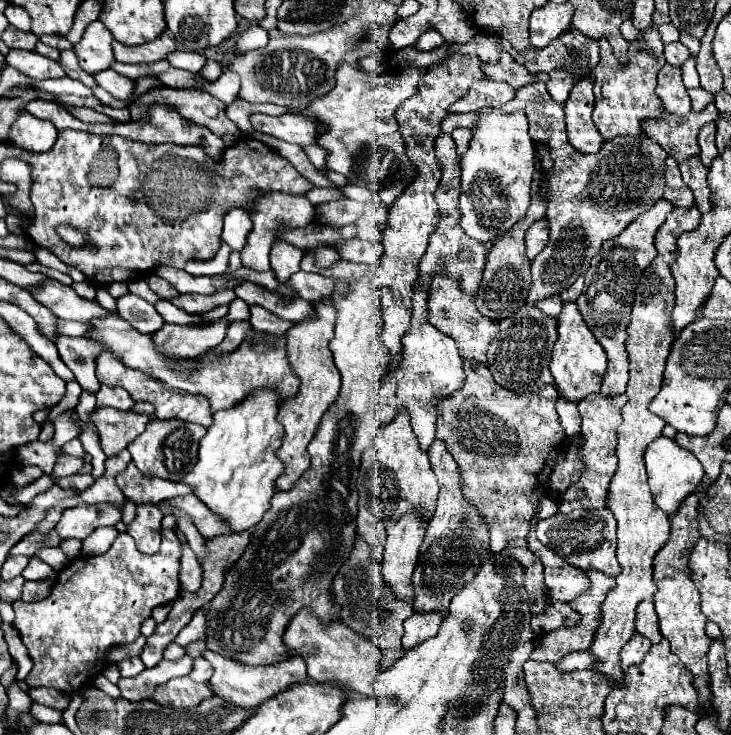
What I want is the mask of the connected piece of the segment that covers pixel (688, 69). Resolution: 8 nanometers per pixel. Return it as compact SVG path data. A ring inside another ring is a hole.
M689 58L683 66L683 84L685 88L697 88L699 86L699 76L697 76L697 70L695 70L695 58Z

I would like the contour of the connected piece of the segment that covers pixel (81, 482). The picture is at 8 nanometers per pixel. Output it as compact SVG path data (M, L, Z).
M75 474L75 476L67 476L67 478L59 478L57 484L63 488L73 488L73 490L83 492L85 488L89 488L89 484L93 484L93 476L91 474Z

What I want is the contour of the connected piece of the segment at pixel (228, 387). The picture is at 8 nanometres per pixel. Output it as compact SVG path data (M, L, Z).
M117 314L109 316L109 320L97 320L97 324L93 324L93 332L87 336L103 342L123 364L129 364L129 368L141 370L143 374L167 384L169 388L209 396L213 404L213 412L231 408L233 404L243 400L253 388L261 388L261 386L277 388L281 398L289 398L297 394L297 388L299 388L299 378L295 376L287 360L285 334L275 336L275 334L255 330L253 336L245 338L239 344L239 348L233 352L217 354L213 348L209 348L201 356L189 358L189 360L169 360L161 356L157 344L153 344L153 334L141 334L129 322L125 322L123 318L117 318Z

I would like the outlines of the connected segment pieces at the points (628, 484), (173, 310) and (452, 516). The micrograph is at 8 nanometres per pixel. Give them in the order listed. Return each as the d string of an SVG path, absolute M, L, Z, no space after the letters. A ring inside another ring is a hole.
M677 206L671 210L667 220L661 224L661 228L655 234L655 246L657 246L657 258L649 264L649 268L643 272L635 302L631 320L627 326L627 354L629 354L629 384L627 384L627 404L621 408L623 422L617 428L619 444L617 444L617 458L619 466L611 480L607 508L617 518L617 560L621 566L621 574L615 578L617 586L609 592L605 602L601 604L601 622L595 632L595 638L589 646L589 654L597 658L597 662L589 668L593 672L603 674L609 682L617 684L621 682L621 666L619 666L619 652L629 642L629 638L635 634L635 608L641 600L653 598L653 592L657 590L651 578L651 564L653 556L665 544L665 538L669 538L669 518L657 504L653 502L649 484L647 484L647 470L643 464L643 452L645 448L661 436L661 430L665 422L649 412L649 402L659 394L661 382L663 382L663 370L665 360L669 356L671 344L675 340L673 322L671 322L671 310L673 310L673 276L671 276L671 262L677 260L677 238L683 232L695 230L699 224L701 212L697 206Z
M159 300L155 304L156 310L169 324L207 324L199 315L189 314L167 300Z
M435 440L429 448L433 472L439 480L439 496L435 514L427 526L427 534L419 552L419 562L413 572L413 608L415 612L441 612L447 610L451 598L463 588L475 574L477 564L481 564L479 556L485 548L489 548L489 532L487 524L479 516L479 512L469 506L469 502L461 496L459 488L459 468L455 460L449 456L445 442Z

